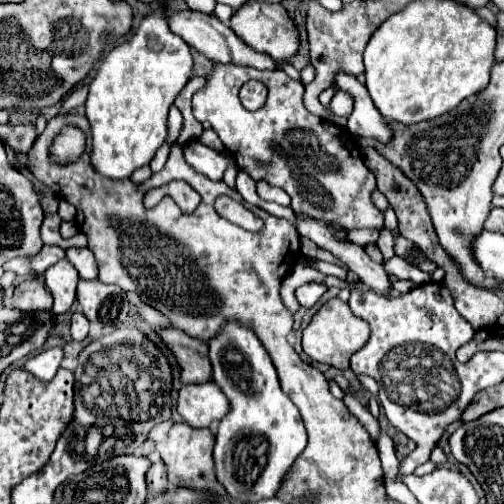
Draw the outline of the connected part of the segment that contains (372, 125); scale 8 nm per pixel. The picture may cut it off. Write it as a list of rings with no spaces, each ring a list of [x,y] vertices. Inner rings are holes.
[[[338,74],[336,86],[340,86],[340,90],[350,92],[356,102],[354,112],[350,114],[346,124],[350,134],[358,138],[372,138],[378,140],[380,144],[388,144],[392,140],[392,130],[388,126],[388,120],[380,118],[380,112],[376,110],[366,86],[360,84],[356,76],[350,74]]]

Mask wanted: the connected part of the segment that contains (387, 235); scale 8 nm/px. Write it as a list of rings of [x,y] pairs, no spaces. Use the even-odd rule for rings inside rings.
[[[382,230],[376,245],[383,255],[384,262],[395,255],[395,239],[389,230]]]

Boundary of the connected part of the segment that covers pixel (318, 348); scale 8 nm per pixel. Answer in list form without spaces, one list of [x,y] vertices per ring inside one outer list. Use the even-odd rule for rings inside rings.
[[[332,298],[316,312],[316,316],[306,326],[302,336],[302,348],[316,362],[334,366],[338,370],[346,370],[350,366],[350,356],[358,352],[368,342],[368,338],[370,338],[368,322],[356,318],[346,302],[342,302],[340,298]]]

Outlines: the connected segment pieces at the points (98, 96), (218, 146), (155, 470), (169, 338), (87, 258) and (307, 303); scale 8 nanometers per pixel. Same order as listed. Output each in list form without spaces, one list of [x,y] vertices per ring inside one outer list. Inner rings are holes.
[[[156,10],[146,16],[136,34],[122,42],[120,46],[112,48],[96,78],[90,84],[90,94],[86,100],[86,118],[90,120],[92,126],[92,166],[106,178],[112,180],[120,180],[120,178],[128,178],[136,168],[146,166],[154,152],[164,144],[166,136],[168,136],[168,128],[166,128],[166,118],[168,118],[168,110],[176,98],[176,94],[186,86],[186,82],[190,82],[192,78],[192,52],[190,46],[180,40],[176,34],[172,34],[172,30],[168,30],[168,22],[162,11]]]
[[[210,128],[208,130],[204,130],[204,134],[198,138],[204,146],[210,146],[212,150],[218,150],[218,152],[224,152],[224,154],[228,154],[226,150],[224,150],[224,144],[220,142],[220,138],[216,136],[216,132],[212,132]]]
[[[154,460],[148,474],[146,474],[146,482],[148,482],[148,488],[150,492],[156,496],[160,492],[166,490],[168,486],[168,478],[166,478],[166,470],[164,470],[164,462],[162,460]]]
[[[178,328],[160,330],[166,346],[176,354],[178,364],[182,368],[184,384],[202,384],[212,376],[212,364],[208,358],[208,344],[196,338],[190,338]]]
[[[68,248],[66,258],[76,266],[80,278],[96,280],[98,278],[98,262],[88,248]]]
[[[310,282],[310,284],[302,284],[298,290],[296,290],[296,298],[300,302],[300,306],[304,308],[312,308],[320,296],[326,292],[328,288],[324,284],[316,284],[316,282]]]

